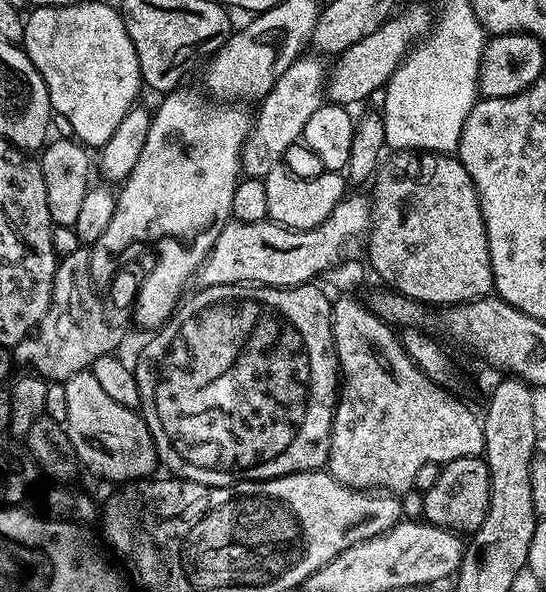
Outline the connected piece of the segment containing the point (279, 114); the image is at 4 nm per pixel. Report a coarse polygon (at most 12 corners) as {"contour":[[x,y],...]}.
{"contour":[[318,59],[283,66],[242,148],[265,177],[324,105]]}

